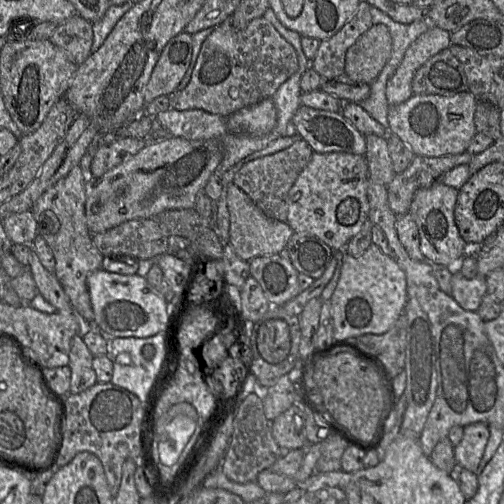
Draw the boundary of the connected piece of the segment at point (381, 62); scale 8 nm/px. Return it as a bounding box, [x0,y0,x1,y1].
[344,24,391,85]

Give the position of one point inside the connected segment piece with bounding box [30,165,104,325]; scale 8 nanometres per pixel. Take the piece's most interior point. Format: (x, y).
(59, 212)

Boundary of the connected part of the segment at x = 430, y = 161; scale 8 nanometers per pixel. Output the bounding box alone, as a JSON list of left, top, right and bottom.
[387,151,474,216]

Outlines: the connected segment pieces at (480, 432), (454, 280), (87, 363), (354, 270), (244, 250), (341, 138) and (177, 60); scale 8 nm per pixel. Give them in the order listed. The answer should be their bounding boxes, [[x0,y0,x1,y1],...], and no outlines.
[[455,422,490,473],[451,272,487,311],[68,335,97,394],[329,243,408,340],[226,182,294,261],[292,105,365,155],[144,32,193,104]]

